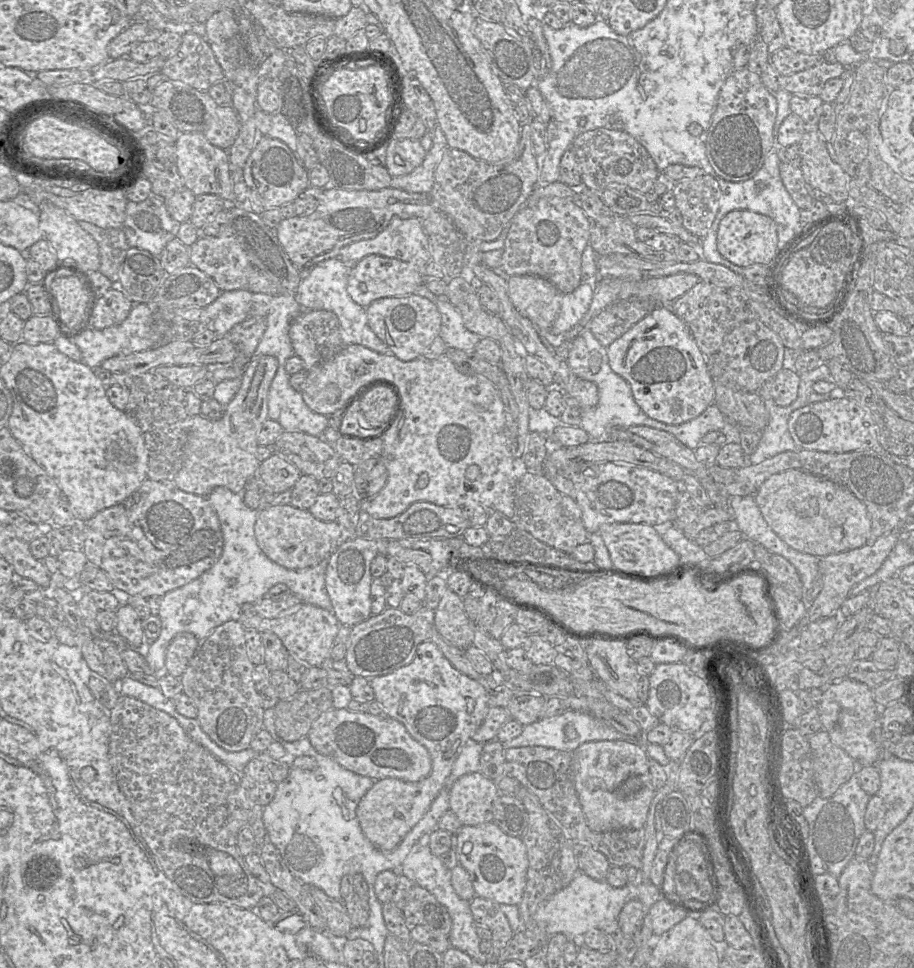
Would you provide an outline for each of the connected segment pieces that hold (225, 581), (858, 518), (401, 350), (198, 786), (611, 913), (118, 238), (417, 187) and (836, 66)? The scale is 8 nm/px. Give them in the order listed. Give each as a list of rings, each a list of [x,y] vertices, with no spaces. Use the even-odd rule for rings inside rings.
[[[217,487],[207,496],[207,500],[214,508],[220,522],[223,551],[219,560],[200,577],[161,597],[158,614],[162,622],[161,633],[156,641],[149,645],[144,656],[157,678],[168,673],[164,668],[166,650],[177,635],[191,633],[201,643],[215,628],[232,620],[234,612],[242,604],[255,604],[265,598],[268,590],[276,584],[285,584],[302,602],[334,613],[334,607],[325,587],[328,558],[315,566],[301,570],[284,568],[272,562],[259,548],[254,532],[259,512],[248,508],[241,494],[236,494],[225,487]]]
[[[791,469],[773,474],[754,499],[769,527],[790,547],[824,557],[870,542],[871,520],[865,504],[851,491],[808,472]]]
[[[420,295],[380,298],[366,307],[366,313],[371,330],[402,361],[421,357],[440,334],[441,314],[436,304]]]
[[[120,695],[116,705],[109,711],[110,737],[109,759],[120,791],[130,803],[130,809],[135,820],[135,833],[143,839],[156,864],[166,877],[191,901],[207,904],[225,904],[240,909],[253,909],[260,899],[267,895],[266,887],[255,879],[237,848],[238,832],[248,825],[251,810],[255,803],[241,785],[240,774],[231,770],[211,754],[205,747],[193,740],[180,726],[177,720],[162,710],[130,696]]]
[[[578,872],[568,886],[540,906],[535,920],[540,927],[545,927],[549,935],[561,933],[569,939],[579,940],[588,931],[602,928],[602,923],[618,921],[622,908],[628,902],[639,900],[644,905],[646,914],[661,899],[667,900],[663,886],[657,887],[650,880],[637,878],[624,887],[613,887],[605,881],[598,881]]]
[[[79,221],[80,227],[89,233],[98,244],[100,254],[99,272],[111,282],[117,282],[118,269],[129,247],[122,228],[100,228],[85,221]]]
[[[439,126],[429,131],[432,132],[432,144],[423,162],[411,173],[393,177],[392,188],[413,193],[430,194],[434,184],[435,169],[448,148],[448,144],[445,134]]]
[[[823,60],[811,68],[781,77],[780,88],[791,94],[820,96],[825,83],[833,78],[841,78],[845,69],[838,62]]]

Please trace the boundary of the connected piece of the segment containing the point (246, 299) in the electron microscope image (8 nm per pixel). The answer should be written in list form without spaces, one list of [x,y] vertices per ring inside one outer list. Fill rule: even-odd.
[[[246,289],[221,292],[217,299],[205,308],[210,318],[208,329],[212,329],[217,337],[226,335],[235,325],[247,318],[251,318],[249,316],[251,304],[257,304],[257,299],[255,293]]]

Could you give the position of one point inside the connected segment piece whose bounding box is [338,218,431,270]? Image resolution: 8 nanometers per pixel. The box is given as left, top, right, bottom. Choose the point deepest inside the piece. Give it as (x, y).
(404, 239)

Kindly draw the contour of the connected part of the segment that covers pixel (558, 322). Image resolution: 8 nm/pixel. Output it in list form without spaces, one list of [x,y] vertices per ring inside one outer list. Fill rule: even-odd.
[[[582,282],[573,292],[563,294],[561,308],[550,332],[554,335],[571,330],[590,308],[595,292],[595,283]]]

